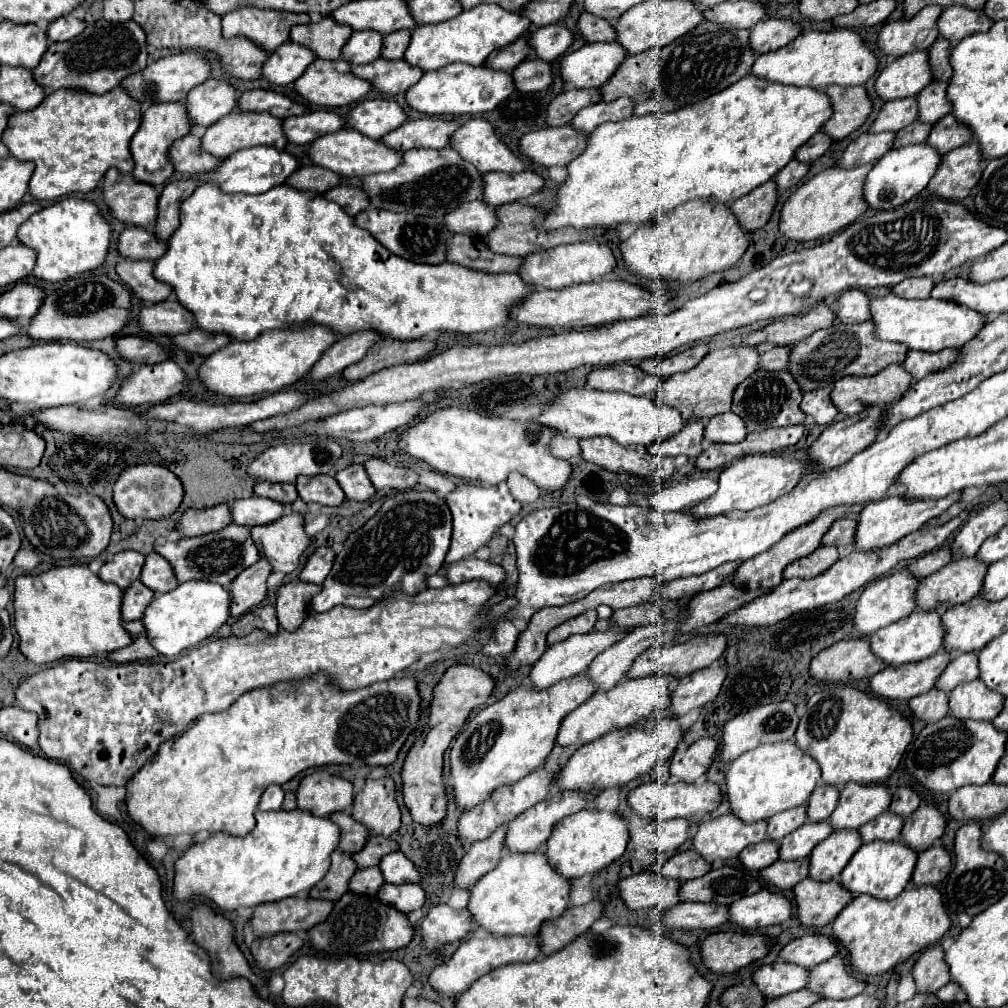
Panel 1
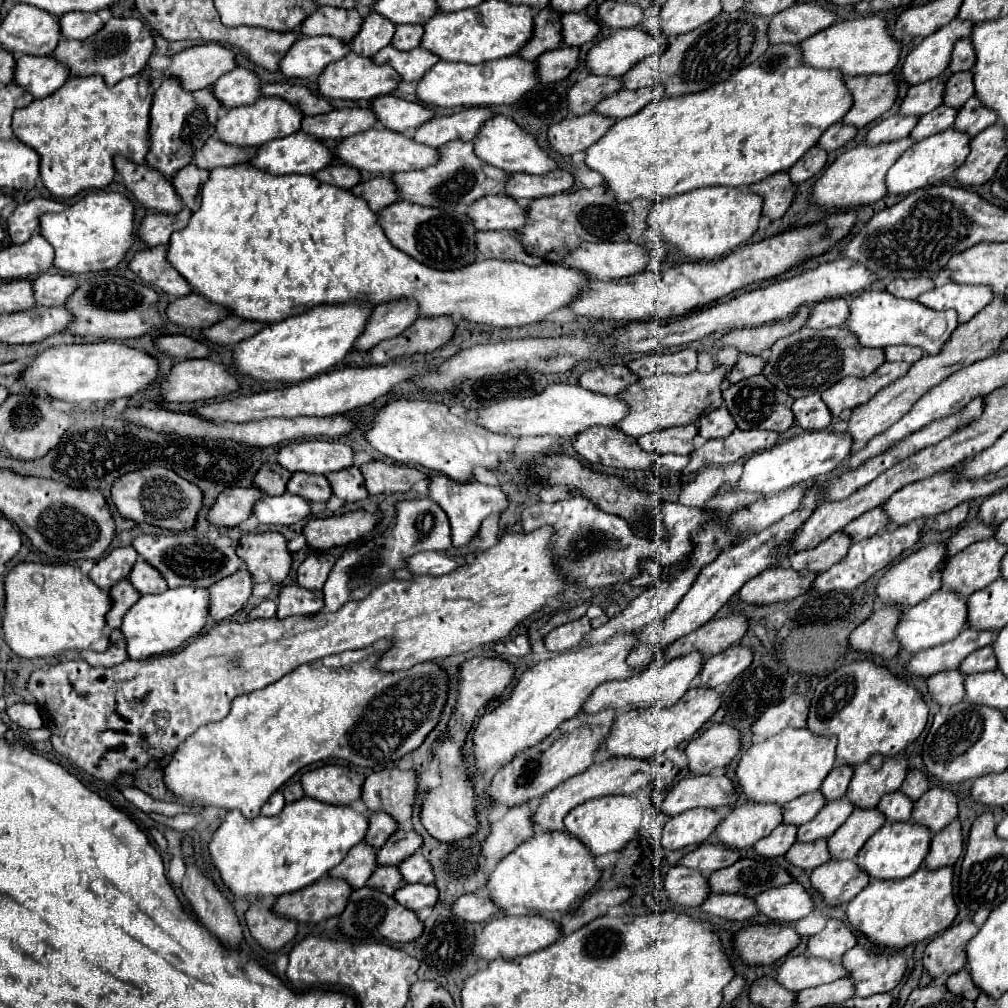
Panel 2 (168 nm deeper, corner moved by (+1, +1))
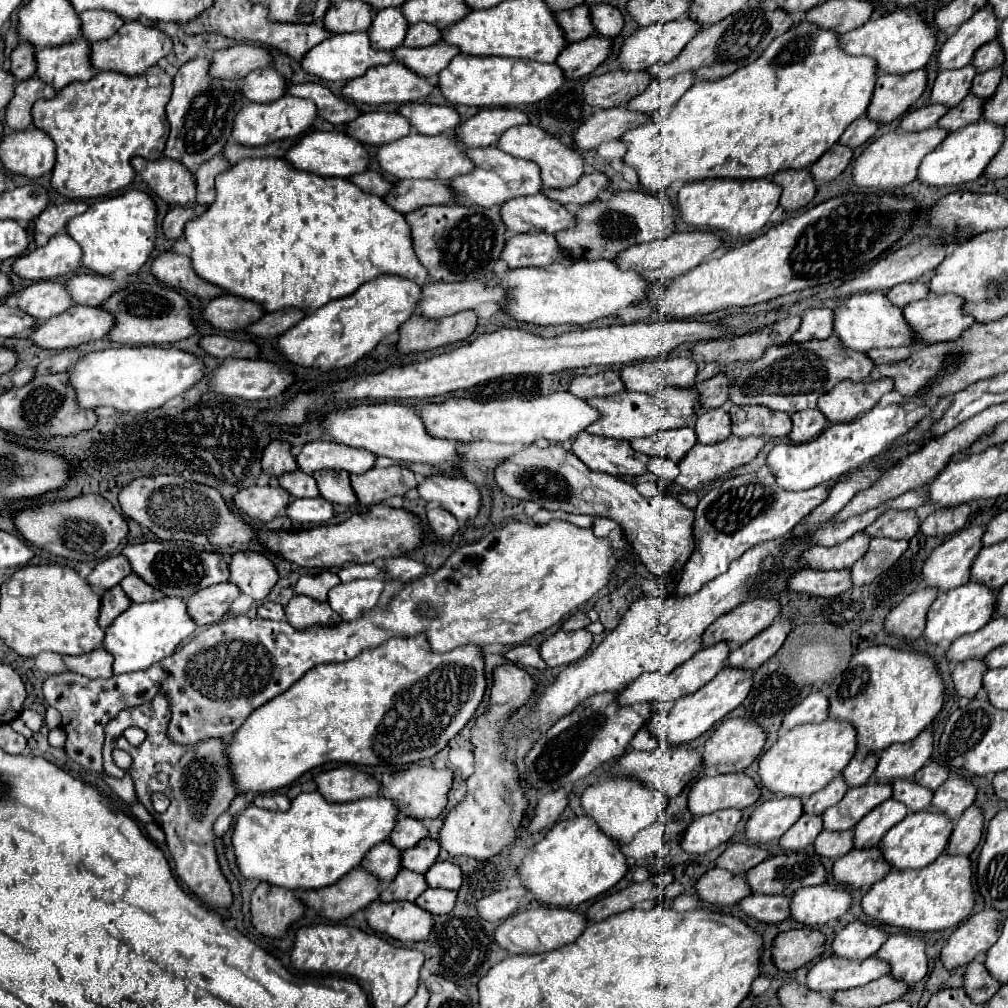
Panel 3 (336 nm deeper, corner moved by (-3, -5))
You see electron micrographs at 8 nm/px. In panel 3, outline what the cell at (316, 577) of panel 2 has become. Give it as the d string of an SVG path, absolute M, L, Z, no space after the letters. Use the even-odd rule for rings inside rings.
M321 571L317 575L301 575L295 591L299 595L307 595L313 597L317 601L327 601L327 593L331 587L335 587L339 583L339 575L335 571Z

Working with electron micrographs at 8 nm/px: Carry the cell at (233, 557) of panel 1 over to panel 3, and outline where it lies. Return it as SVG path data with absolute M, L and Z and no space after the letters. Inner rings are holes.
M145 541L145 543L137 543L137 545L127 545L121 553L129 559L133 573L137 573L143 581L147 581L155 589L163 591L165 595L177 595L185 601L191 599L191 595L195 595L195 591L229 581L229 575L231 575L225 555L195 551L191 547L183 547L181 551L173 553L173 543L167 543L167 541L165 543L163 541Z

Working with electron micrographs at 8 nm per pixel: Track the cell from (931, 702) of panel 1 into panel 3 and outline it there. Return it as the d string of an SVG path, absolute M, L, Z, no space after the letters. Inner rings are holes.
M963 661L957 663L957 667L951 673L955 691L959 697L965 699L973 699L977 695L977 691L981 689L981 681L983 681L983 673L987 671L987 667L983 667L983 661Z

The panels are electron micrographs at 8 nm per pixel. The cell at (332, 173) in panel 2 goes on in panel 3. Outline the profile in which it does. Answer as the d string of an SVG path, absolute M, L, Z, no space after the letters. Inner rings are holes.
M365 171L365 173L357 173L357 175L351 175L349 181L353 185L357 185L361 191L365 193L373 193L373 195L379 195L383 197L389 189L391 189L391 183L387 183L379 173L375 171Z

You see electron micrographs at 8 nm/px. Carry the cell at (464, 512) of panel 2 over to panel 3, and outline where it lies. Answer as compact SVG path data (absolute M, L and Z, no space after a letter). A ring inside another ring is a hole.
M433 475L433 477L427 477L423 483L419 483L419 495L427 501L427 503L433 503L433 505L439 505L443 507L445 511L449 511L451 515L457 517L457 521L465 523L465 521L471 521L479 515L479 509L481 509L481 491L469 483L465 477L447 477L447 475Z

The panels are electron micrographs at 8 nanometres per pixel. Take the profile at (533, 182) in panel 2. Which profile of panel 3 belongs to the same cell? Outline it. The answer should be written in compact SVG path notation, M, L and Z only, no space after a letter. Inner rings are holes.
M591 173L583 175L575 185L565 189L543 189L543 193L561 205L583 205L587 201L593 201L599 191L603 191L609 185L607 177L603 173Z

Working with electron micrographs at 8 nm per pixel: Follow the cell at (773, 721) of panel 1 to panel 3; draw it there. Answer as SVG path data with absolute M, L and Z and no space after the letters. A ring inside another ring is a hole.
M811 693L799 705L795 705L783 719L781 733L805 725L805 723L823 723L827 719L827 695L825 693Z

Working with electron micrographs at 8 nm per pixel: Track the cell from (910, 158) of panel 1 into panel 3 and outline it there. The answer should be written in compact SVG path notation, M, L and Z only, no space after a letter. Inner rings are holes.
M977 121L967 127L961 127L959 131L951 131L943 143L939 143L931 153L927 153L917 169L917 181L925 185L961 185L967 181L977 179L985 165L991 161L991 157L999 151L1003 143L1003 127L989 123L989 121Z

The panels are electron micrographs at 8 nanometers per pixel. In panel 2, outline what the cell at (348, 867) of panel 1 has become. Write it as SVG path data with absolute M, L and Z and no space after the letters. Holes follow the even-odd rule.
M365 841L355 845L349 855L341 861L341 865L337 865L335 869L331 869L331 877L341 877L345 879L353 889L359 889L367 883L367 879L371 877L371 873L377 867L375 861L375 853L377 849L367 845Z

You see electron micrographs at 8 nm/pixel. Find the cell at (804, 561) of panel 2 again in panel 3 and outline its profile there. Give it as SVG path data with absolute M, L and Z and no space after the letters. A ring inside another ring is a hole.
M855 533L847 541L825 547L825 545L811 545L801 553L801 563L815 571L829 571L829 569L849 569L857 559L865 555L869 547L869 539L861 533Z

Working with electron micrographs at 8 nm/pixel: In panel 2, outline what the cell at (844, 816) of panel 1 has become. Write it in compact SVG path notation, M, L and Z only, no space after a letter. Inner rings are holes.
M871 757L867 765L859 765L847 789L847 799L855 803L855 807L875 807L885 793L897 791L907 775L907 757L891 757L891 761L883 761L883 757Z

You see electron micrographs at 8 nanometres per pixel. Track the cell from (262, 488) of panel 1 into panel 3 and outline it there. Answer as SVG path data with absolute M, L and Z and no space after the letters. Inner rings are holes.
M271 441L267 445L261 465L263 465L263 473L269 475L271 479L277 479L283 473L291 473L297 469L295 457L291 455L291 447L283 441Z

